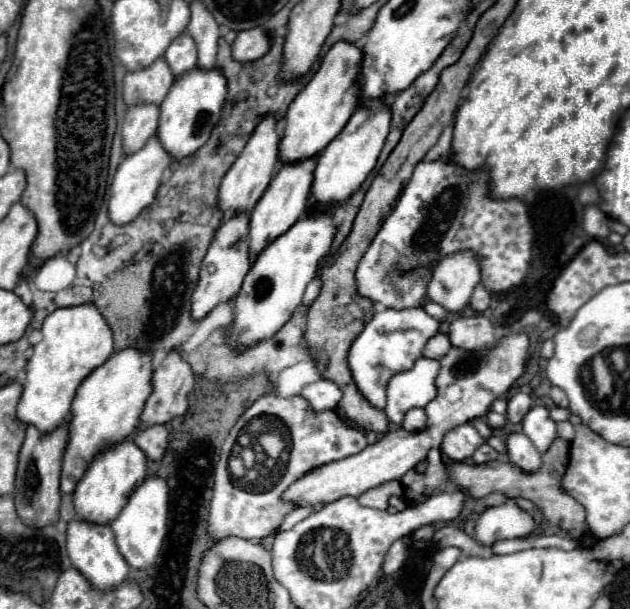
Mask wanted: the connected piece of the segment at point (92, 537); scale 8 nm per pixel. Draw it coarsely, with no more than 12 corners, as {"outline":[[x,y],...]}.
{"outline":[[68,522],[68,556],[102,592],[128,578],[108,524]]}

